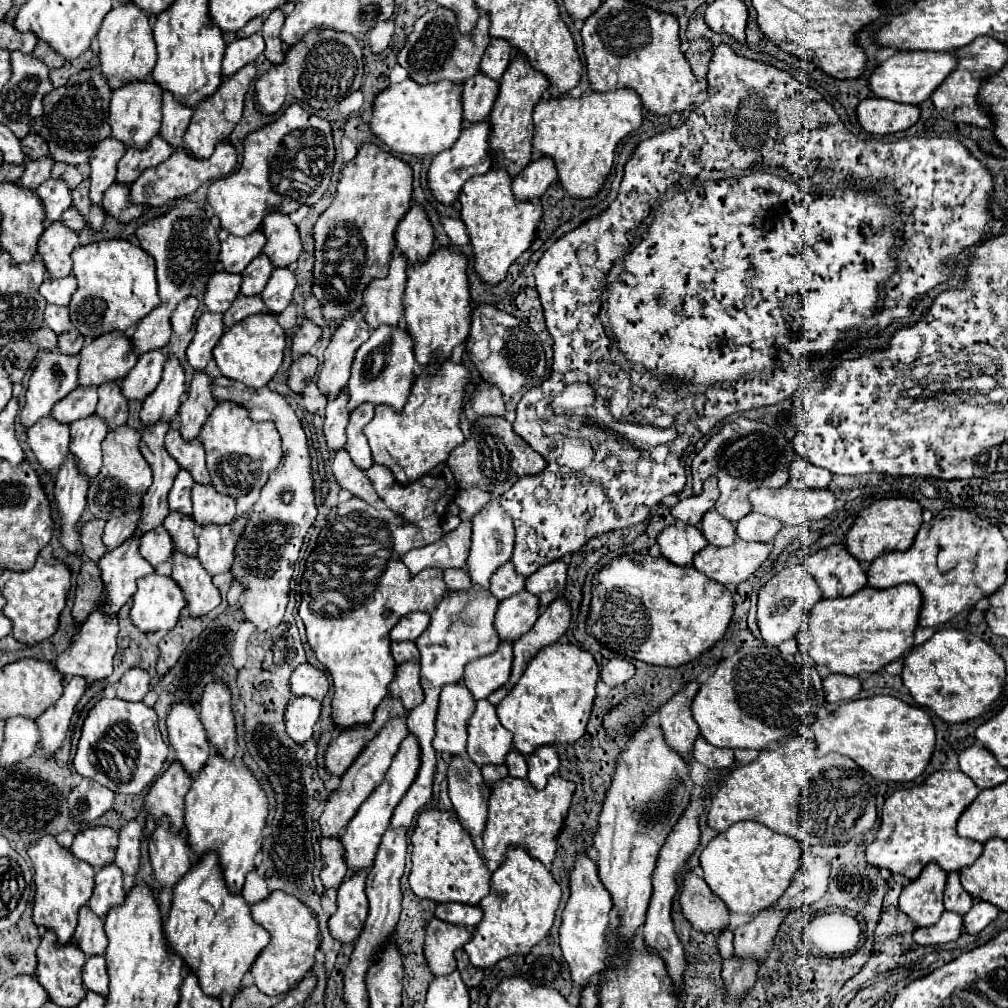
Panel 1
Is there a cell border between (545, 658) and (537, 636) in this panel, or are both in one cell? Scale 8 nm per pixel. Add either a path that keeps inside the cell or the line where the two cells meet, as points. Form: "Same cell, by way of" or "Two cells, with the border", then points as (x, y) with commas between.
Two cells, with the border (496, 707), (513, 689), (513, 686), (523, 675), (527, 664), (529, 664), (541, 648), (564, 640)

